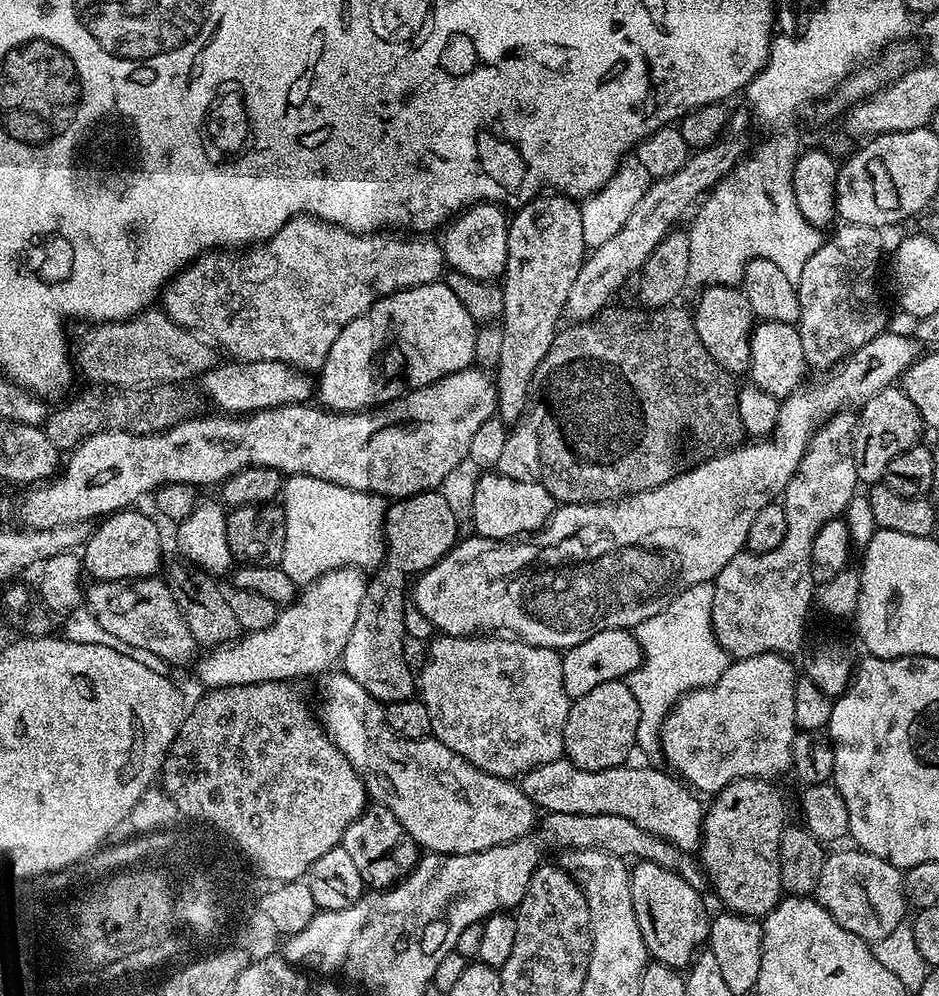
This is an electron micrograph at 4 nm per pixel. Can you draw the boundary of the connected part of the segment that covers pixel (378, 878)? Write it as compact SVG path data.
M367 805L363 814L347 827L340 846L350 854L364 885L372 890L383 890L399 884L404 877L411 874L422 852L387 807L373 805Z

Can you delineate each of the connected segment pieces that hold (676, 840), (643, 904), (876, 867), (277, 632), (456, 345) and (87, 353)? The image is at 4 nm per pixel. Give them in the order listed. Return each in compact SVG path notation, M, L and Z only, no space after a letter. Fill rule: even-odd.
M551 760L545 764L539 764L531 768L518 783L526 798L532 800L537 809L545 813L561 812L562 814L618 814L618 818L630 818L634 826L642 826L650 834L660 836L676 845L681 853L692 854L700 847L704 830L705 809L700 808L701 797L691 787L685 786L675 775L667 776L656 768L607 768L606 770L582 770L567 760Z
M639 861L631 869L632 897L634 898L634 914L638 918L638 926L642 930L642 938L648 947L649 957L657 964L665 964L677 970L684 970L696 959L698 953L705 947L708 938L710 912L704 909L701 889L690 886L686 878L671 868L663 868L654 862Z
M851 850L828 854L814 893L815 900L850 934L875 942L886 938L894 926L905 923L904 878L901 869L869 852Z
M355 566L335 568L322 574L313 584L307 585L291 604L281 607L276 613L276 621L266 630L244 632L239 638L227 644L218 644L205 651L208 653L205 656L203 653L194 664L197 678L205 684L203 686L205 689L211 690L226 686L257 684L262 680L294 682L298 676L319 677L327 673L335 665L332 663L335 660L337 663L344 655L350 630L354 630L354 621L358 618L358 606L362 606L362 598L367 589L368 580L365 573Z
M442 282L403 288L401 292L392 292L389 296L383 296L378 302L374 302L374 306L370 306L370 310L366 310L361 316L349 322L342 330L342 334L338 334L338 338L334 338L334 346L330 346L330 354L326 354L324 367L319 369L318 372L318 400L319 396L321 400L319 400L319 403L330 412L339 412L341 414L363 412L382 404L388 404L392 400L399 400L409 389L425 388L426 385L434 383L435 380L460 372L462 369L469 367L474 361L477 329L476 320L470 318L470 314L466 314L466 306L462 306L462 302L458 302L454 290L450 290Z
M145 310L128 317L127 320L101 320L81 328L84 329L74 336L74 364L79 375L81 372L88 382L116 384L119 388L188 382L191 376L199 378L204 372L210 371L218 364L217 349L203 335L174 323L162 310Z

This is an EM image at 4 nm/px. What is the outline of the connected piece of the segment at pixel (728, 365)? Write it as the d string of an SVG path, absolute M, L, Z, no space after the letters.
M709 285L692 314L695 329L708 353L728 373L747 373L751 358L751 331L756 317L743 291L735 285Z

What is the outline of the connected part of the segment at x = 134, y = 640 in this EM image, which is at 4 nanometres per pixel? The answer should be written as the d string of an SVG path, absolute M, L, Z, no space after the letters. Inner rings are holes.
M146 576L143 580L98 580L86 588L86 606L98 618L98 626L114 638L122 638L135 648L158 654L170 666L191 665L198 656L198 645L186 618L163 579Z

